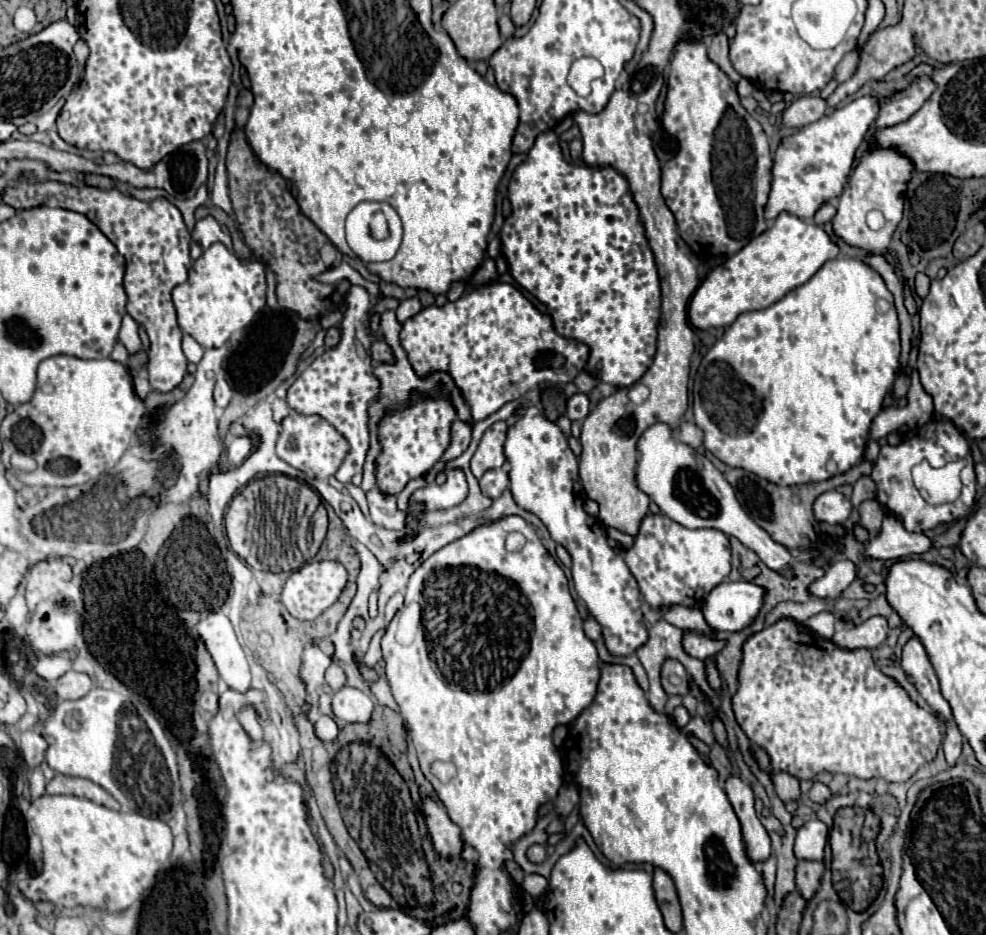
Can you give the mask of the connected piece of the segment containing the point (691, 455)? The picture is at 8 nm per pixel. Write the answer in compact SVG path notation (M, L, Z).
M655 423L653 427L649 427L643 437L639 439L639 465L637 465L637 483L639 489L643 493L647 493L651 497L651 501L655 501L661 511L677 521L683 527L689 529L719 529L725 535L737 537L743 545L747 545L749 549L753 549L759 559L773 571L781 573L787 579L793 579L793 557L791 553L775 543L769 533L765 533L739 505L733 487L725 481L723 473L709 463L709 459L701 453L697 453L693 447L677 443L673 439L673 431L669 429L669 425L663 423Z

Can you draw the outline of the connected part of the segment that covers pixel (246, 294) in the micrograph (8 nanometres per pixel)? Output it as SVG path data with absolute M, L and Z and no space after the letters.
M215 243L209 249L203 251L203 255L193 263L189 269L189 279L173 289L173 303L177 309L177 321L183 333L189 333L201 347L221 347L233 331L247 327L255 313L259 313L265 307L265 265L257 259L251 259L249 263L239 261L233 253L227 251L225 245Z

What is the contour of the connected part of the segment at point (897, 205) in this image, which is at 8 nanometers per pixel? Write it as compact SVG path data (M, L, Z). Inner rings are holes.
M871 141L871 151L861 157L857 169L853 171L849 183L845 185L845 189L839 197L839 207L831 221L833 233L837 237L841 237L847 245L867 249L875 255L883 255L889 261L889 265L893 265L895 273L899 273L899 269L895 267L895 261L889 253L889 241L891 241L891 235L893 235L897 223L903 217L903 193L905 193L905 187L907 187L905 183L907 183L911 171L913 171L913 163L907 157L903 157L895 149L877 149L875 143ZM871 209L883 211L883 215L887 219L887 223L881 231L871 231L865 223L865 215Z

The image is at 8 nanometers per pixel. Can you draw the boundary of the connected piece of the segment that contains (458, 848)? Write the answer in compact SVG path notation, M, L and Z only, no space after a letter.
M427 799L423 803L423 815L427 821L435 851L445 859L459 857L463 851L461 829L449 819L445 807L435 799Z

